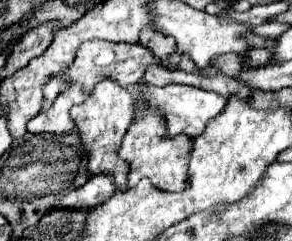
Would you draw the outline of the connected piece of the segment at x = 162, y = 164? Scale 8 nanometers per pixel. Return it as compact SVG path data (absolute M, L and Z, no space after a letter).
M145 111L141 117L137 117L119 149L119 157L131 165L127 175L127 185L135 187L143 177L147 177L155 189L163 191L179 191L187 183L187 157L191 155L191 139L187 135L177 137L163 137L165 135L165 123L163 117L157 111Z

